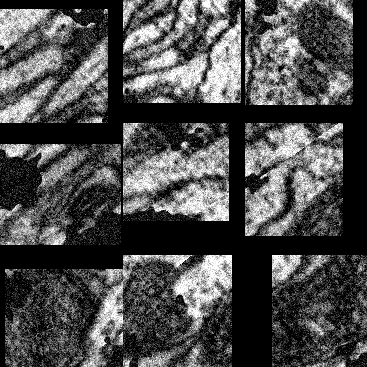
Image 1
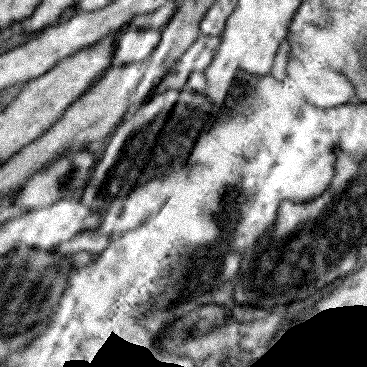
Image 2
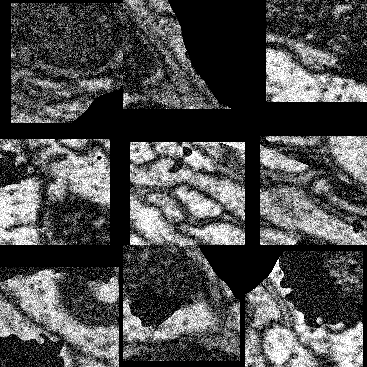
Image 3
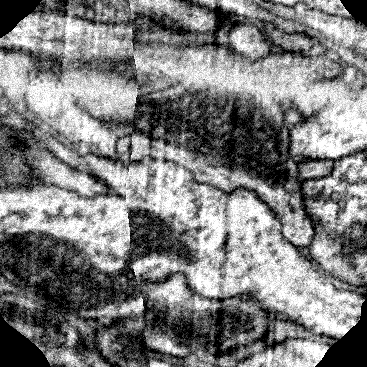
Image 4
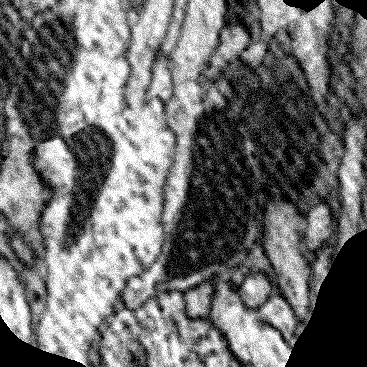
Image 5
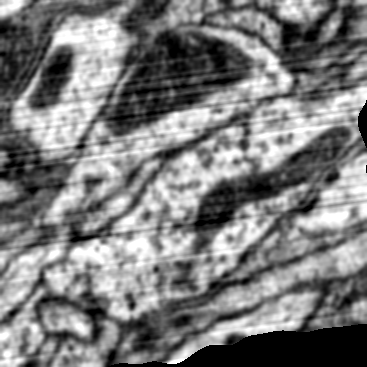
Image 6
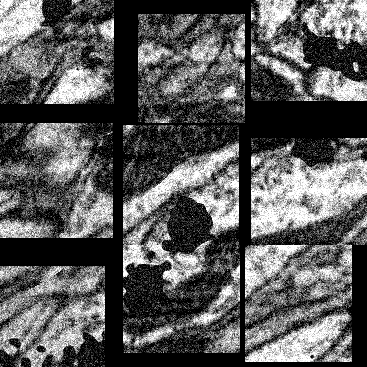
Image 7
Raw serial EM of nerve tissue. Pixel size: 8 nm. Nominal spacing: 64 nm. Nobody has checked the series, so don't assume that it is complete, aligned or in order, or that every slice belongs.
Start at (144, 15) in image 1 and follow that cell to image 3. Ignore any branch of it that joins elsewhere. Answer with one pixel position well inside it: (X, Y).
(171, 208)

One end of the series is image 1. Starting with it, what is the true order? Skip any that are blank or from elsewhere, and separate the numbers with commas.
1, 3, 2, 4, 5, 7, 6

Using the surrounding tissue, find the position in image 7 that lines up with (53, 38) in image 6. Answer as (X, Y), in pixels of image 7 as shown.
(54, 74)

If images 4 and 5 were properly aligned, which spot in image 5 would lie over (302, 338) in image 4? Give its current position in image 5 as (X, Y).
(29, 324)

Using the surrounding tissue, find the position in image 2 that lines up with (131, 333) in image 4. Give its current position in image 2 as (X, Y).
(269, 262)

